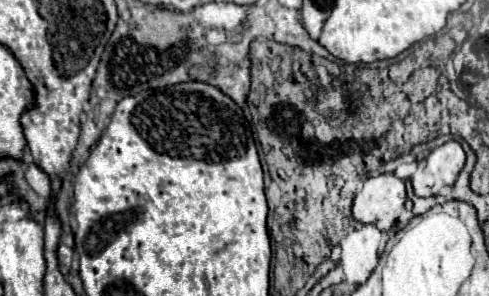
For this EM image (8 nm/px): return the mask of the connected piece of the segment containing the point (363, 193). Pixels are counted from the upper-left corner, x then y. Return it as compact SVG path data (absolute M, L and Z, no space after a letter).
M396 175L368 177L354 195L352 217L360 223L370 223L380 231L390 231L404 211L406 187Z

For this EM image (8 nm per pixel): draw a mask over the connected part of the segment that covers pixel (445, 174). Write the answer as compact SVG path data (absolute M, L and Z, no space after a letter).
M448 141L436 147L426 159L418 161L418 169L412 175L412 187L418 197L432 197L442 187L454 185L462 165L466 161L464 149L456 141Z

